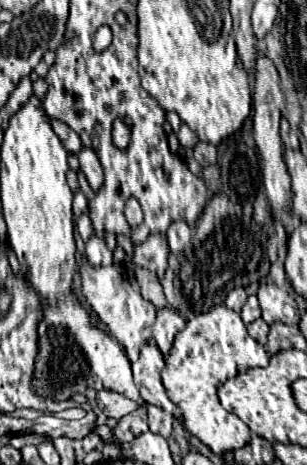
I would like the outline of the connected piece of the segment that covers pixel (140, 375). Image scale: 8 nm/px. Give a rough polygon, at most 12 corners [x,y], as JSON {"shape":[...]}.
{"shape":[[143,347],[133,363],[135,385],[145,403],[183,423],[181,409],[161,381],[165,357]]}

